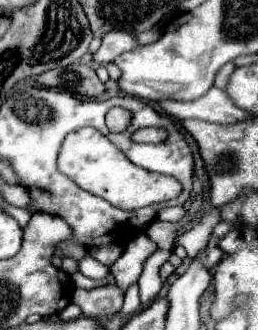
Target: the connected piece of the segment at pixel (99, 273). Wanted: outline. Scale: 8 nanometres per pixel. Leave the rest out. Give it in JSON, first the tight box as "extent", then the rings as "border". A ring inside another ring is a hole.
{"extent":[79,257,109,281],"border":[[[93,257],[83,259],[83,261],[79,263],[79,271],[81,271],[83,275],[87,275],[87,277],[95,279],[95,281],[103,281],[103,279],[107,279],[107,277],[109,277],[109,267],[105,267],[105,265],[97,263]]]}

